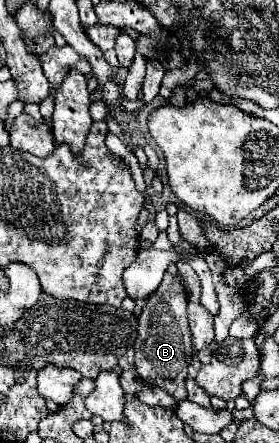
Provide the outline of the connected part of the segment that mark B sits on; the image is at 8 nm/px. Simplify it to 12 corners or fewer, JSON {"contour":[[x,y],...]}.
{"contour":[[165,274],[139,316],[135,368],[185,400],[187,294]]}

